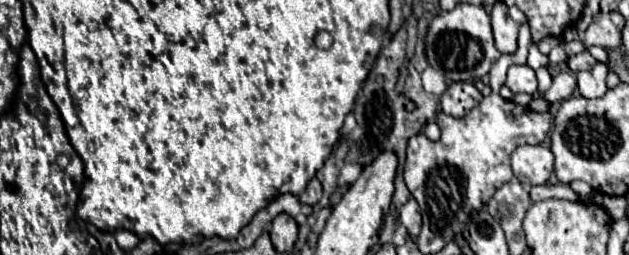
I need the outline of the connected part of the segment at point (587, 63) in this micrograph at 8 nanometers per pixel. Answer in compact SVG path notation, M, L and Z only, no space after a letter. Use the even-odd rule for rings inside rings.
M587 50L567 60L567 66L569 66L573 72L579 72L579 70L591 70L595 64L597 64L597 60L595 60Z

